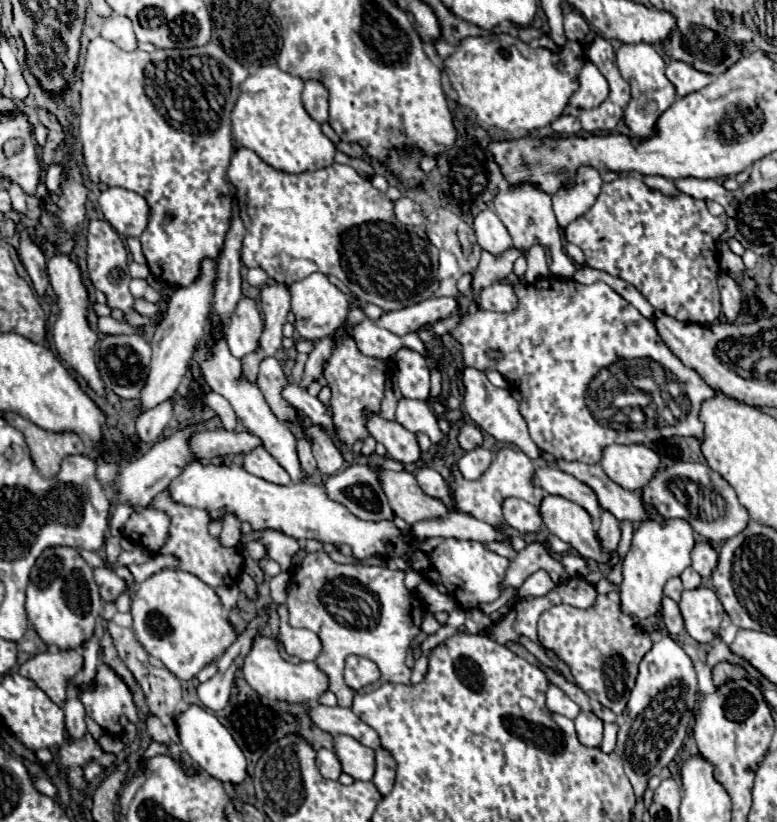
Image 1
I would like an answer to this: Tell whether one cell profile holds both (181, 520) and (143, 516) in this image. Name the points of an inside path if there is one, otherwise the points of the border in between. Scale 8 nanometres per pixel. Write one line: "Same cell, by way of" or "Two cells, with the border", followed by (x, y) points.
Two cells, with the border (149, 506), (168, 514), (171, 521), (168, 529), (168, 539), (165, 540), (164, 545), (158, 549), (157, 553)

